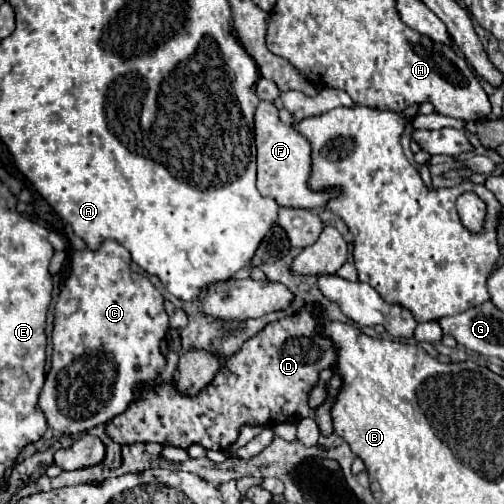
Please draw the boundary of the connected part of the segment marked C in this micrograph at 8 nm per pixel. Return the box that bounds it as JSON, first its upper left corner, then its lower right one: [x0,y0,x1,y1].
[39,240,167,434]

